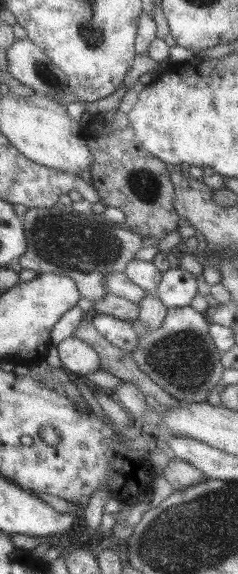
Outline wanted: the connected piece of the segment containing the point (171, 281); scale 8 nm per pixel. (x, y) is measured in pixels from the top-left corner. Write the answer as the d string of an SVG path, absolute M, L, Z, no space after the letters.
M179 266L170 267L161 274L153 293L166 308L180 308L189 305L189 301L198 293L198 285L193 274Z

